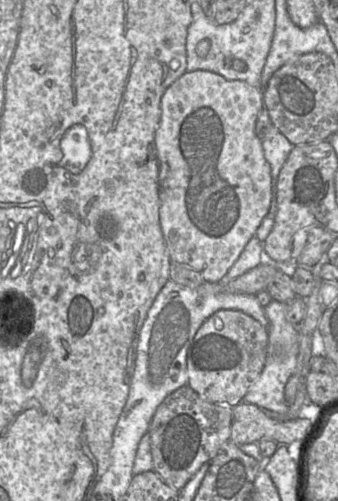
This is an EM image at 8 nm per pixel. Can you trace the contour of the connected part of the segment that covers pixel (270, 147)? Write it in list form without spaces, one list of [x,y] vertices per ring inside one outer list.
[[[274,126],[269,128],[261,142],[265,159],[271,168],[274,191],[280,170],[295,146]]]

